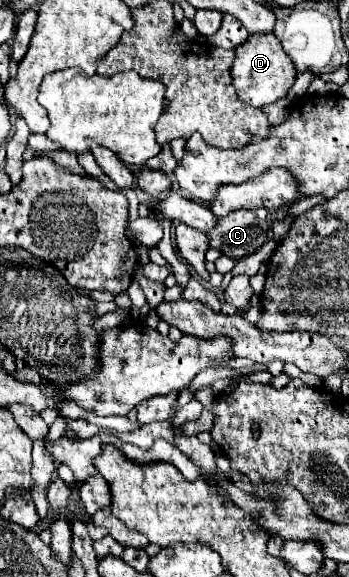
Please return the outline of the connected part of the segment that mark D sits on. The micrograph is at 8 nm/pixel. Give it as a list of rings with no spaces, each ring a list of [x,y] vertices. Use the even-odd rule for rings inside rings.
[[[273,32],[271,34],[249,34],[249,40],[245,40],[243,44],[235,48],[235,60],[231,66],[233,86],[239,98],[255,108],[283,98],[287,90],[291,88],[291,84],[295,82],[295,76],[297,76],[295,66],[293,62],[289,62],[281,42],[277,40]]]

